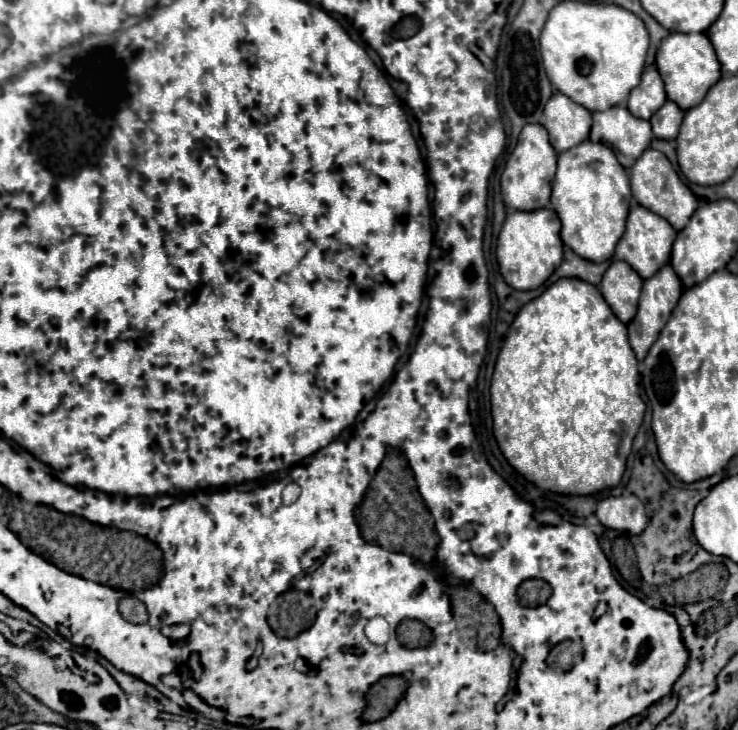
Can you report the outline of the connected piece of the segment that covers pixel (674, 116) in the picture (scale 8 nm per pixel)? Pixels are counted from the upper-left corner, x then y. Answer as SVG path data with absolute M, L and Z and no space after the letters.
M668 100L652 118L652 132L654 138L658 140L674 140L678 136L678 128L682 124L684 112L678 108L678 104L674 104L672 100Z

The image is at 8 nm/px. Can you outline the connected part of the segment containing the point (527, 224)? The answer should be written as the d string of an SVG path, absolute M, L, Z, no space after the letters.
M534 210L534 212L510 212L498 236L496 258L504 282L514 290L536 290L540 288L552 272L562 262L562 240L560 240L560 220L554 210Z

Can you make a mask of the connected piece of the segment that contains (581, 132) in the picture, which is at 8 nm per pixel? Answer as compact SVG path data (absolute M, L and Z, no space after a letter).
M554 94L544 108L544 128L556 152L566 152L590 134L592 114L564 94Z

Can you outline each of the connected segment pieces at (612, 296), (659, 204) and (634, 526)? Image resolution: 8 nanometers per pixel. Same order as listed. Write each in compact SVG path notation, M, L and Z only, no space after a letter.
M614 260L610 264L600 282L600 292L604 300L610 304L618 320L622 320L624 324L628 324L636 316L640 290L642 278L630 268L630 264L620 260Z
M648 148L638 160L636 164L630 168L630 186L632 186L632 194L634 194L634 200L636 204L652 210L654 214L666 218L676 230L682 230L690 216L694 214L696 206L698 206L698 200L696 196L690 192L690 188L680 180L680 176L676 174L676 170L672 168L670 160L654 150L654 148Z
M622 494L620 498L604 498L596 506L596 518L612 530L630 532L640 536L648 524L644 504L634 494Z

